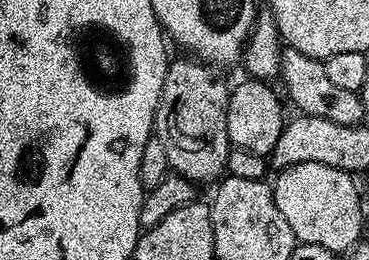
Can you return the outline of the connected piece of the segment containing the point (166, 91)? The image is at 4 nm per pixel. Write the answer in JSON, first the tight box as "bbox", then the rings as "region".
{"bbox":[153,57,231,185],"region":[[[193,57],[184,58],[174,58],[169,64],[153,118],[153,130],[167,153],[170,168],[176,174],[190,179],[195,185],[212,184],[226,174],[225,166],[231,150],[227,137],[227,105],[231,87],[217,76],[220,74],[212,66]]]}

